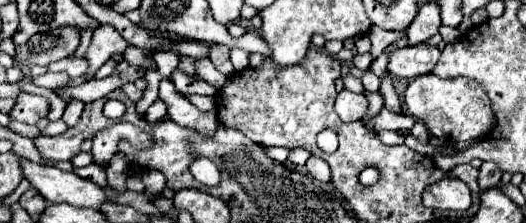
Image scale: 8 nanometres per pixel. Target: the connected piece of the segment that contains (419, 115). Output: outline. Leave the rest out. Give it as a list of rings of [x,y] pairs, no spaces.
[[[432,73],[420,75],[408,85],[404,101],[408,113],[414,119],[422,121],[434,137],[448,143],[482,139],[494,127],[494,113],[490,107],[490,99],[486,97],[486,91],[476,81],[470,81],[466,77],[440,79]]]

